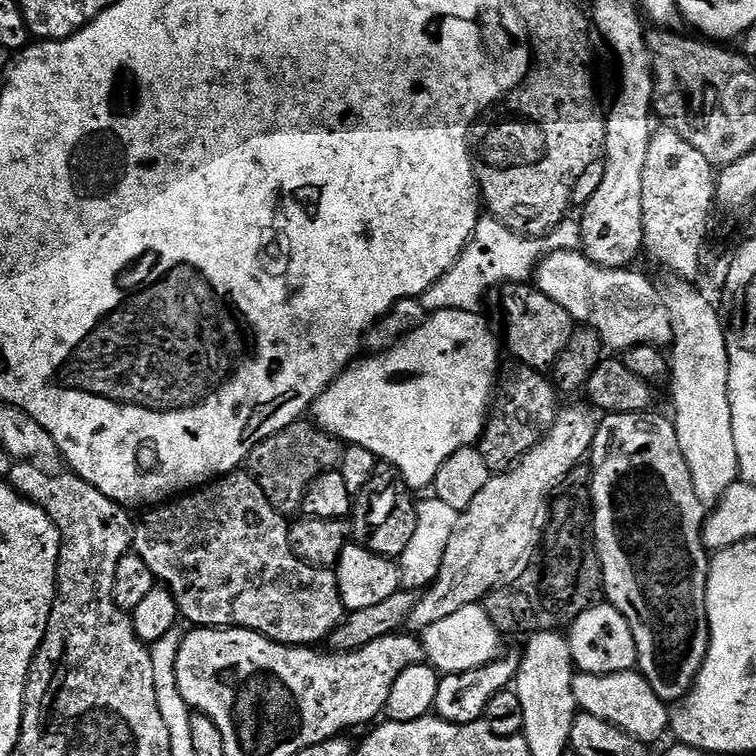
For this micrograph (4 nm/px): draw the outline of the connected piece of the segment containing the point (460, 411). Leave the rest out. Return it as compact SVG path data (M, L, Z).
M442 310L441 312L431 313L424 323L418 325L407 336L397 340L387 351L380 350L375 354L368 354L372 356L366 357L365 360L358 361L359 359L357 359L351 366L345 367L333 379L332 383L317 396L316 403L310 409L311 419L319 428L323 428L325 432L331 433L332 436L345 445L357 444L373 452L376 455L377 461L383 462L399 472L401 480L408 485L409 489L424 488L427 484L429 487L435 481L442 462L446 462L446 458L450 458L452 452L456 452L460 448L473 447L479 441L490 415L490 401L493 399L494 385L498 380L498 365L501 363L500 348L502 352L502 344L498 339L497 333L495 336L488 329L488 324L482 317L483 315L480 312L463 312L462 310Z

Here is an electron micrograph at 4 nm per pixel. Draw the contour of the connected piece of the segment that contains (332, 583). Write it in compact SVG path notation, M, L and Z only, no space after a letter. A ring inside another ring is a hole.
M229 474L199 490L189 491L181 495L175 502L164 502L159 506L152 506L141 520L137 519L134 524L134 552L150 566L150 574L174 598L177 613L189 620L189 625L202 628L245 628L251 632L262 634L279 644L290 644L293 646L316 646L319 640L327 641L332 631L345 619L346 609L340 600L336 579L331 571L323 568L315 568L306 562L302 562L292 552L288 541L288 524L285 517L274 505L268 501L266 494L256 485L256 481L247 474Z

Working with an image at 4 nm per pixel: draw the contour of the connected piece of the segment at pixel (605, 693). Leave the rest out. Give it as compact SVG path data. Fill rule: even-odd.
M577 671L572 678L572 689L574 690L577 709L580 712L594 714L594 718L602 718L602 722L610 722L614 726L618 726L626 734L630 734L636 740L641 740L643 744L655 745L655 740L662 739L664 732L666 736L669 731L669 705L660 700L658 694L654 694L650 682L646 682L646 678L641 676L639 671L615 672L614 674L590 674L589 672Z

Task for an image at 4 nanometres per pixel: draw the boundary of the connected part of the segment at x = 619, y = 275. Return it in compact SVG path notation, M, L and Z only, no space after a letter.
M580 250L548 252L534 273L534 284L542 294L546 294L546 298L554 298L554 302L558 302L558 306L562 306L562 310L566 310L577 325L594 329L600 335L600 343L605 349L623 350L636 344L659 345L663 336L665 339L672 334L672 323L664 305L664 297L661 289L655 288L642 273L632 271L631 267L603 268L592 264Z

